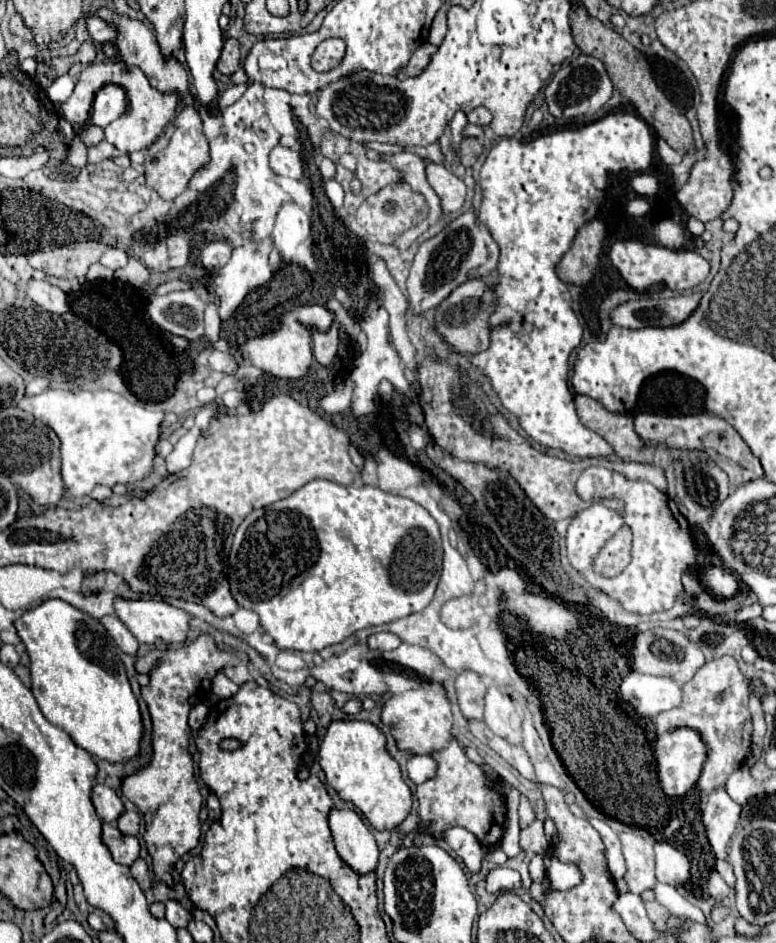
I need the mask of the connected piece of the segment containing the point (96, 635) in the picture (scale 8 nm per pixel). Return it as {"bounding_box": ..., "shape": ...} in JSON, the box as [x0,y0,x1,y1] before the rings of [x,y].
{"bounding_box":[17,599,143,763],"shape":[[[49,599],[43,605],[23,613],[23,617],[17,621],[17,633],[23,639],[31,659],[31,689],[45,719],[67,731],[77,747],[89,751],[101,761],[127,763],[139,757],[143,739],[139,705],[131,691],[125,665],[117,655],[117,647],[103,625],[61,599]]]}

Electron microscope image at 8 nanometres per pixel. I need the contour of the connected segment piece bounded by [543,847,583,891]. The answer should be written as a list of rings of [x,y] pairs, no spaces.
[[[551,847],[543,855],[545,869],[551,869],[551,888],[559,891],[567,891],[583,881],[583,875],[579,873],[579,867],[575,863],[561,863],[555,853],[551,853]]]

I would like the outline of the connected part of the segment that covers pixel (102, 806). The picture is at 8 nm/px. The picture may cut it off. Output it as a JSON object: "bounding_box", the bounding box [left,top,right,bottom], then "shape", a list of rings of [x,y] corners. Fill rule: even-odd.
{"bounding_box":[93,785,125,823],"shape":[[[95,785],[93,787],[93,805],[97,809],[97,815],[105,823],[117,821],[121,817],[121,813],[125,811],[123,801],[119,799],[119,795],[107,785]]]}

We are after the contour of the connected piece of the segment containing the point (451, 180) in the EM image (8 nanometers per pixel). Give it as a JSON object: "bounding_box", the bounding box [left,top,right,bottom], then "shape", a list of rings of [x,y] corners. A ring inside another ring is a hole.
{"bounding_box":[425,159,467,213],"shape":[[[425,159],[425,163],[427,163],[429,183],[435,189],[435,193],[441,197],[443,211],[445,213],[459,211],[463,207],[465,193],[467,193],[467,187],[465,187],[463,179],[453,175],[451,171],[447,171],[445,167],[441,167],[439,163],[435,163],[431,159]]]}

